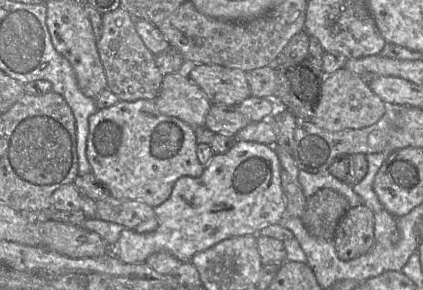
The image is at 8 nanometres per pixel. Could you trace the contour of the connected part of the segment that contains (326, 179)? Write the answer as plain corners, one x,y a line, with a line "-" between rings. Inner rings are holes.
300,170
298,179
307,199
320,189
330,188
345,196
350,207
363,204
363,199
354,191
353,185
337,179
327,170
318,173

